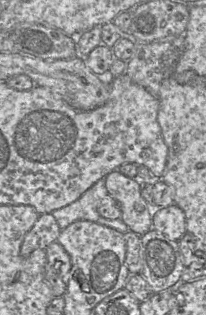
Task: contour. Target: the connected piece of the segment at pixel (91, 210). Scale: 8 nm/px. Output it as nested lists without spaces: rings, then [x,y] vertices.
[[[103,178],[92,185],[76,201],[53,211],[52,215],[61,230],[76,221],[87,220],[115,229],[124,234],[129,231],[129,228],[121,219],[106,219],[101,217],[97,211],[100,200],[107,195],[109,194],[105,186],[105,178]]]

